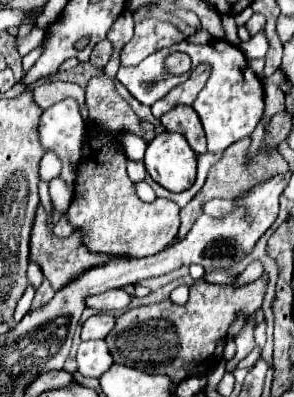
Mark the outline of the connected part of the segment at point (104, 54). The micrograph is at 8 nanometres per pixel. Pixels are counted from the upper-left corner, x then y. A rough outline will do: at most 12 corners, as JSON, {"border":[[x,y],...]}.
{"border":[[109,40],[93,48],[89,62],[103,68],[113,54]]}

